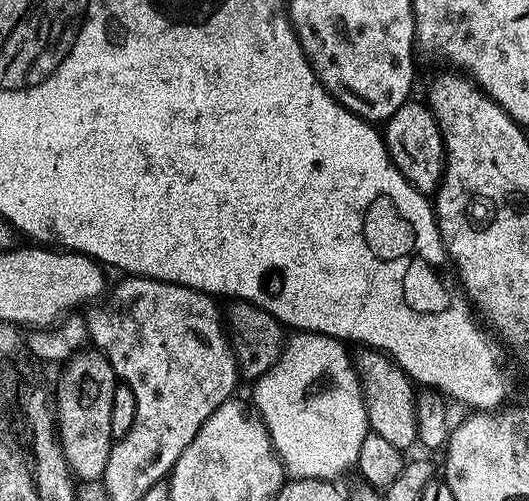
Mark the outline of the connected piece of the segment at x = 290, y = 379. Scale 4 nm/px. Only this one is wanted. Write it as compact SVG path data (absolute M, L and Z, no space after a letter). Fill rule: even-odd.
M307 332L293 333L285 341L284 350L278 360L254 383L255 409L266 424L272 447L276 450L289 479L336 480L339 479L339 474L346 473L348 469L351 471L356 465L362 440L366 440L370 431L362 388L350 354L348 358L347 349L349 350L349 347L339 338Z

